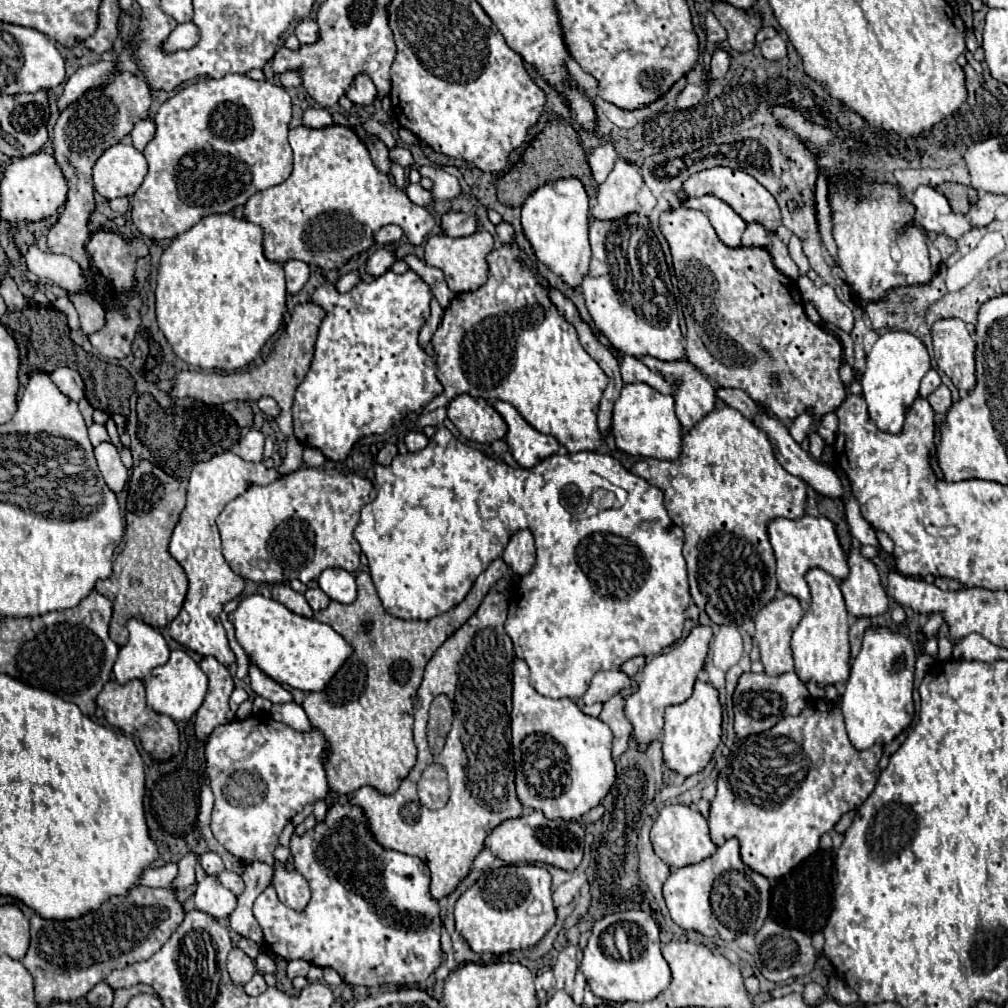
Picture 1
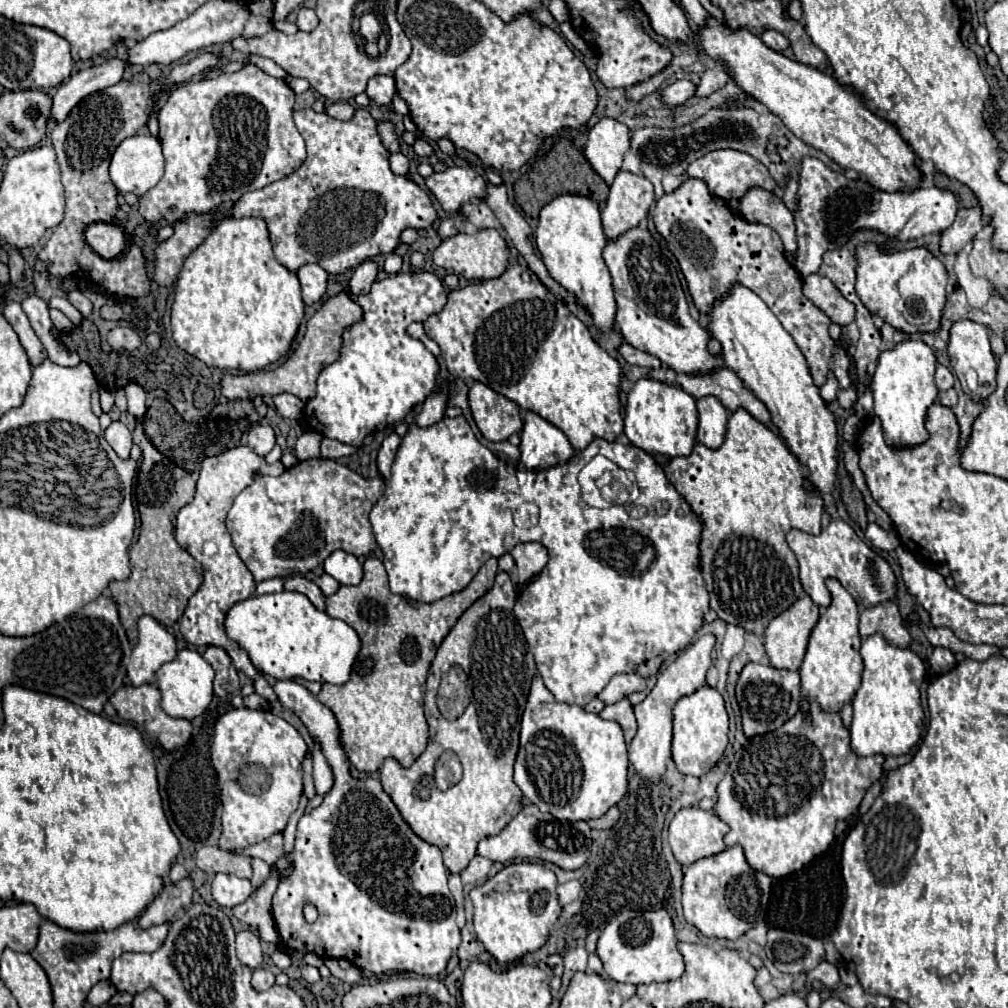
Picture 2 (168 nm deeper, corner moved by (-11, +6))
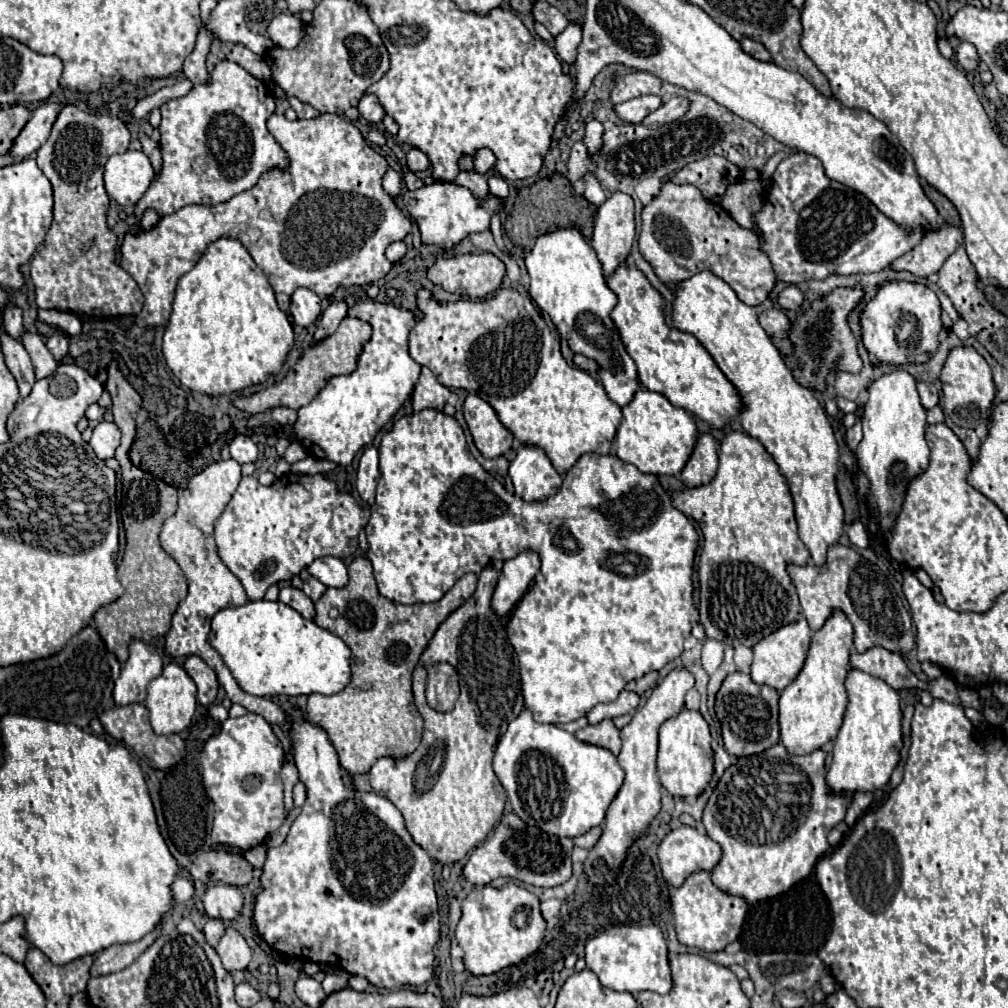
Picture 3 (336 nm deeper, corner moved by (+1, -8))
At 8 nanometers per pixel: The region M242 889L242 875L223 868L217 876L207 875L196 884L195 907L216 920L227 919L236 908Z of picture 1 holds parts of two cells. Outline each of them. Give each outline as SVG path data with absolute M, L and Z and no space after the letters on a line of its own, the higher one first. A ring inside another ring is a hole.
M223 868L222 871L217 874L216 878L219 879L219 882L221 882L223 886L233 891L236 896L239 897L242 894L242 889L244 889L244 878L242 878L242 875Z
M211 875L196 884L193 897L196 909L216 920L227 919L238 904L238 896L223 886L216 876Z

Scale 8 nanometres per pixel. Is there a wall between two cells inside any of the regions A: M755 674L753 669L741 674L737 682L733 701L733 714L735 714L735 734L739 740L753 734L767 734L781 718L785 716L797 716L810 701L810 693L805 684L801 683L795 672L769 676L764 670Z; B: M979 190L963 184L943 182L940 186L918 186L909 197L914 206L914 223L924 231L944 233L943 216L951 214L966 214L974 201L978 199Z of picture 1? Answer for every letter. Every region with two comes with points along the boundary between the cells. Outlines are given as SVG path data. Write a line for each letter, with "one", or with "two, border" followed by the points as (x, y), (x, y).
A: one
B: two, border (935, 189), (948, 201), (952, 210)

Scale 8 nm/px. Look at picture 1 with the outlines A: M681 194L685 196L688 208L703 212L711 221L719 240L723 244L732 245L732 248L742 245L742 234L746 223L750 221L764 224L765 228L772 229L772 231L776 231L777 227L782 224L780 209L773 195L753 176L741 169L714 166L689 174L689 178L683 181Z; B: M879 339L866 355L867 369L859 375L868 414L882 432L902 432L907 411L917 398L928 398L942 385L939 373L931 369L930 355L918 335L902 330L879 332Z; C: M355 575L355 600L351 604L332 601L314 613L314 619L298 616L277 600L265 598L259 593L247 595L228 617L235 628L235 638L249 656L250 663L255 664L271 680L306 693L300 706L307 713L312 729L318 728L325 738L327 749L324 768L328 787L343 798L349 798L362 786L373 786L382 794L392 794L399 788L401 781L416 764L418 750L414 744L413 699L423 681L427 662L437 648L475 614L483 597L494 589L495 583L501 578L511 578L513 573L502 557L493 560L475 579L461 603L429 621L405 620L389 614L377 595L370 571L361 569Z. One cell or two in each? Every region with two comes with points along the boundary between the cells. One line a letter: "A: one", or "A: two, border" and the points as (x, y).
A: two, border (685, 197), (699, 197), (703, 194), (719, 197), (746, 222)
B: two, border (930, 368), (920, 379), (918, 389), (920, 396)
C: two, border (314, 619), (316, 618), (330, 625), (352, 648), (352, 652), (323, 689), (306, 693)

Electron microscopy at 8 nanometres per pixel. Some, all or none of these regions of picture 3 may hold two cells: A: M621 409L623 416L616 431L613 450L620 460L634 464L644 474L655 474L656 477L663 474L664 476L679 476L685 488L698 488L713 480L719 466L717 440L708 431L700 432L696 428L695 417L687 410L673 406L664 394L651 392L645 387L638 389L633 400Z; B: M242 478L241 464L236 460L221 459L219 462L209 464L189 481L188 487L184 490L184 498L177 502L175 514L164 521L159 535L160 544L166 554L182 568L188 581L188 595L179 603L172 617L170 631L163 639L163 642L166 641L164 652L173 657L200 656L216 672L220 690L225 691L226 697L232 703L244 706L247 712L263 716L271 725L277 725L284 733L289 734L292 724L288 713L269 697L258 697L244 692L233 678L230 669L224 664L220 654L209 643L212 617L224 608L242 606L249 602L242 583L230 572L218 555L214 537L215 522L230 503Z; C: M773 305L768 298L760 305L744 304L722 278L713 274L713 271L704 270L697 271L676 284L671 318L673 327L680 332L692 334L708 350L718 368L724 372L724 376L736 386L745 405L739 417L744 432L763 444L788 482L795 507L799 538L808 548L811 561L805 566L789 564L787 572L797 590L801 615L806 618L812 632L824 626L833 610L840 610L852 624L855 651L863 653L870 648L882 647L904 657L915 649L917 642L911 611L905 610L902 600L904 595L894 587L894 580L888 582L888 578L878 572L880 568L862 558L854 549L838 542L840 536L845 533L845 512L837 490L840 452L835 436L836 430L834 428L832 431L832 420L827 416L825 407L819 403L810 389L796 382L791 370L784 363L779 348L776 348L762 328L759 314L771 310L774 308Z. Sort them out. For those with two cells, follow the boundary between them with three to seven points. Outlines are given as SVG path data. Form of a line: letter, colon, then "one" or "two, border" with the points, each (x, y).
A: two, border (700, 432), (681, 470), (680, 476)
B: one
C: two, border (839, 543), (832, 545), (827, 550), (823, 565), (818, 566), (810, 562)

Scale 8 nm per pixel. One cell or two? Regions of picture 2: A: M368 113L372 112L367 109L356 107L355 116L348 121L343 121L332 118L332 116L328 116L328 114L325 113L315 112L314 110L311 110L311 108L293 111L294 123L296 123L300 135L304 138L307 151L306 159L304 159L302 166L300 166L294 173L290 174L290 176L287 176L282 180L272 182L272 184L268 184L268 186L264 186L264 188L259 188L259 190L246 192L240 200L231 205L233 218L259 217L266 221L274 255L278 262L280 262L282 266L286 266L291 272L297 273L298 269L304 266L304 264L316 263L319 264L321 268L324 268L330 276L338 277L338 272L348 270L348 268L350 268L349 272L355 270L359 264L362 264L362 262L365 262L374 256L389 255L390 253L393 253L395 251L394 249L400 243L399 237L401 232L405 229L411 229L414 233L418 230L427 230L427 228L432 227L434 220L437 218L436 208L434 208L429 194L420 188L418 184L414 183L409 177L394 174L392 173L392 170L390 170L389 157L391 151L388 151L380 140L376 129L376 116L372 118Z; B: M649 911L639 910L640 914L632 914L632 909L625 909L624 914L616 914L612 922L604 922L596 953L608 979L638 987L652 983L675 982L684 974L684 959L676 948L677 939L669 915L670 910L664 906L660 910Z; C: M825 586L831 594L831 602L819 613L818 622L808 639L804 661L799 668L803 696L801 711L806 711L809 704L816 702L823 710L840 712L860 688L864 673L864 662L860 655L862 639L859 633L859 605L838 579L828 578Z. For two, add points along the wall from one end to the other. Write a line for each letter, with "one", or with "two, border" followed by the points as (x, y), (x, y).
A: one
B: one
C: one

